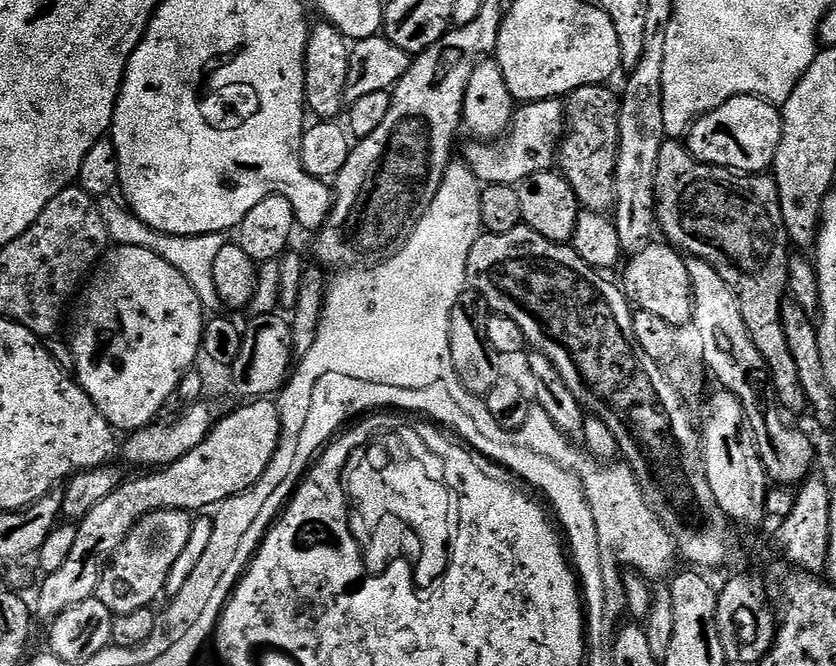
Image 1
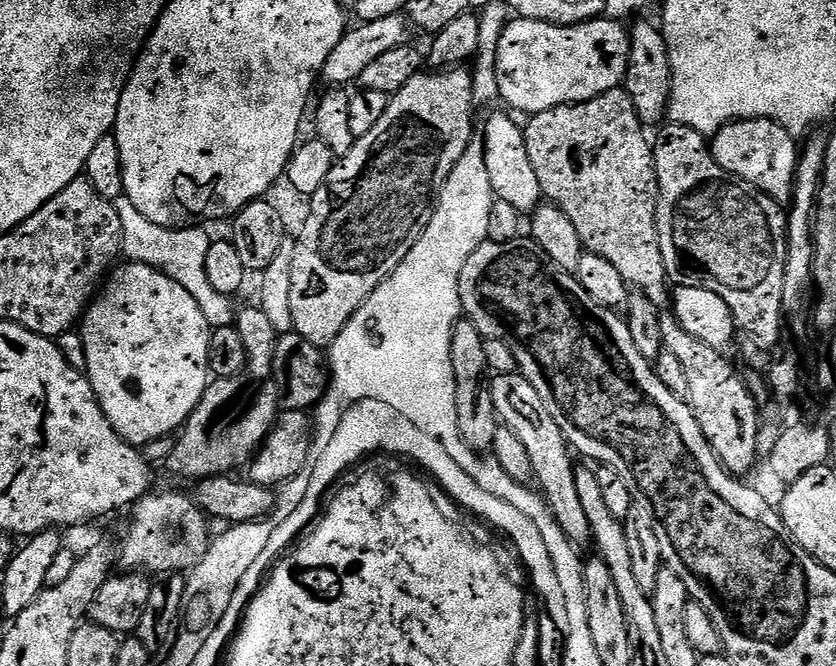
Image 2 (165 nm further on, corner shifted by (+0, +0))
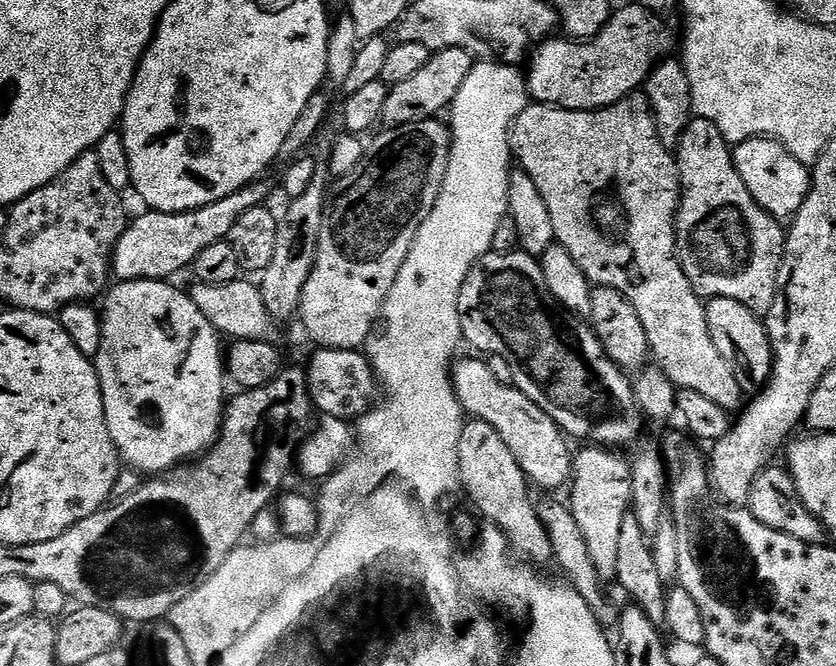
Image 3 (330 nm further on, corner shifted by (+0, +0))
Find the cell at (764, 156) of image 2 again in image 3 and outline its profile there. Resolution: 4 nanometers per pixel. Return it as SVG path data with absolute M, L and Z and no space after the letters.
M755 136L732 148L732 161L738 170L738 178L746 182L746 190L775 220L791 221L793 216L802 210L802 202L806 202L808 191L812 188L812 173L809 165L798 162L786 146L769 136Z

